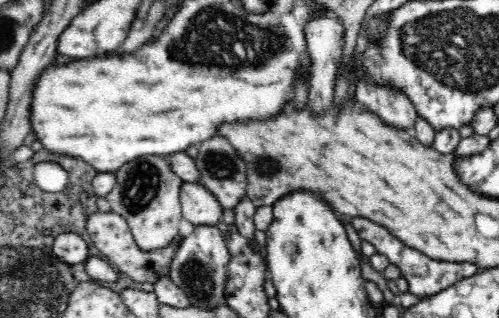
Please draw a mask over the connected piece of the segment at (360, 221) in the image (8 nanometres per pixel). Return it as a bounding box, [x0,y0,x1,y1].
[349,218,478,299]

